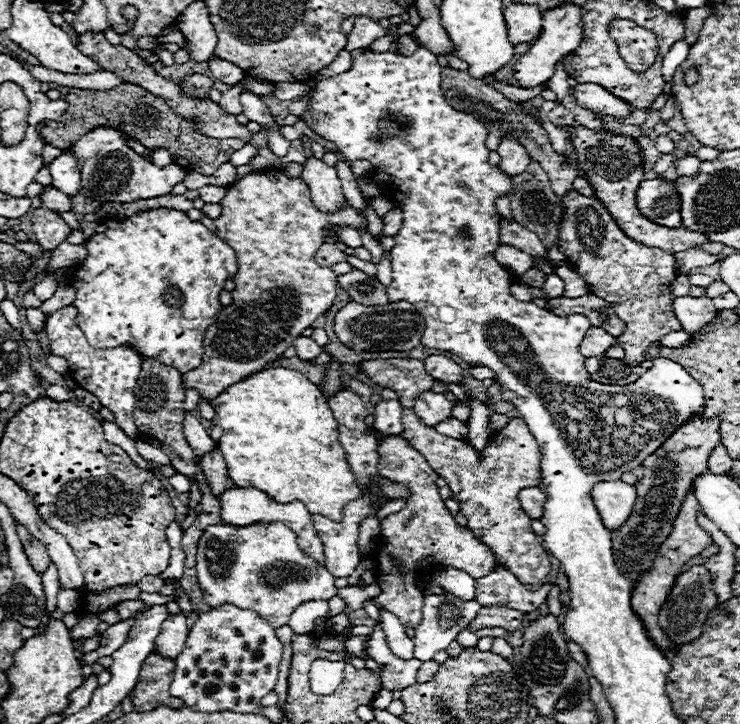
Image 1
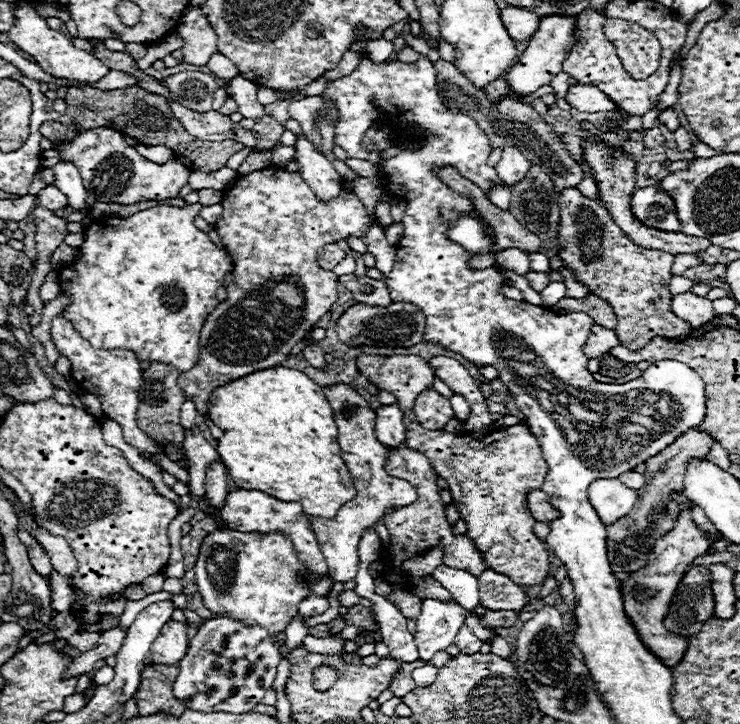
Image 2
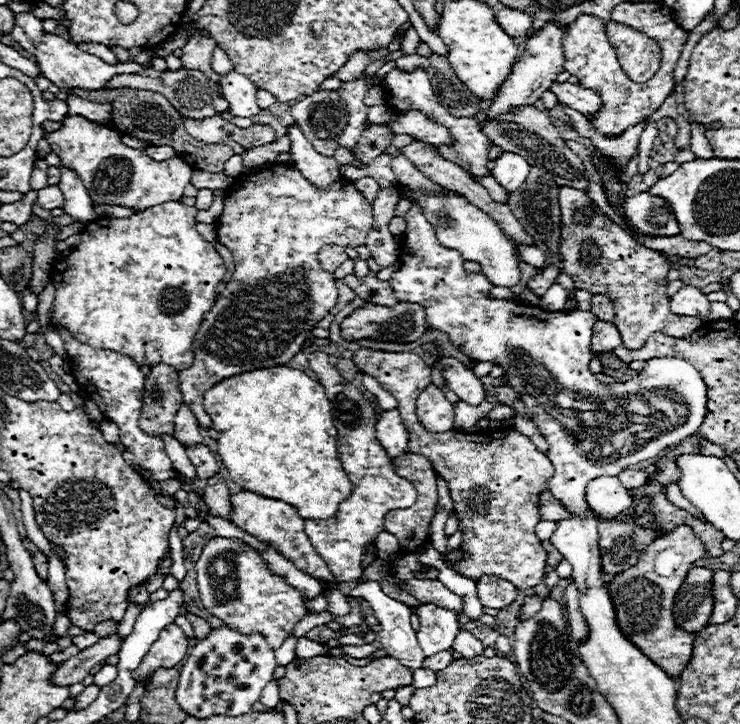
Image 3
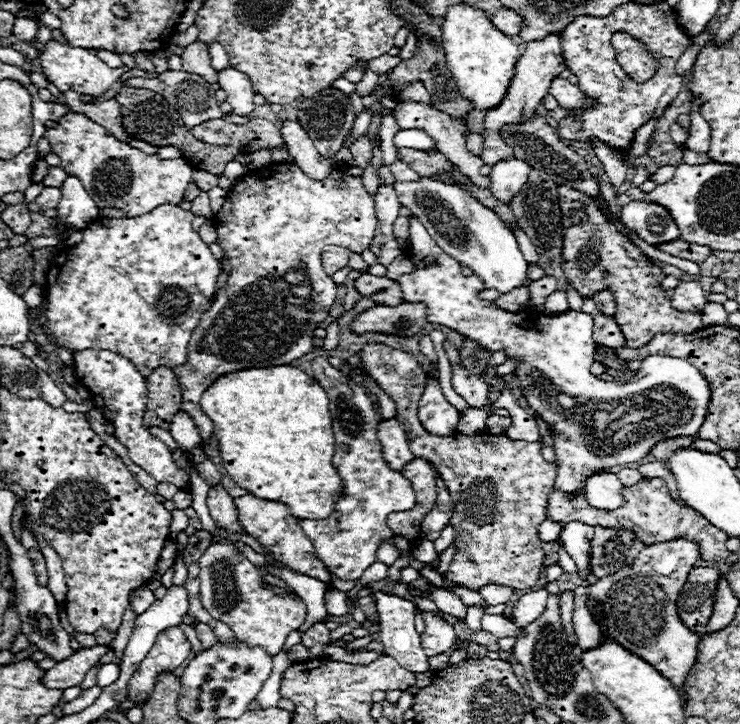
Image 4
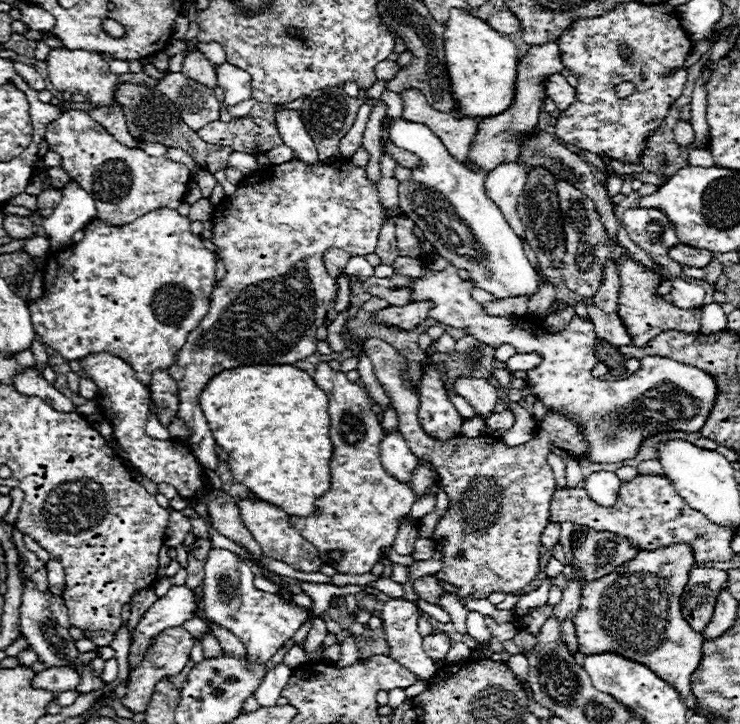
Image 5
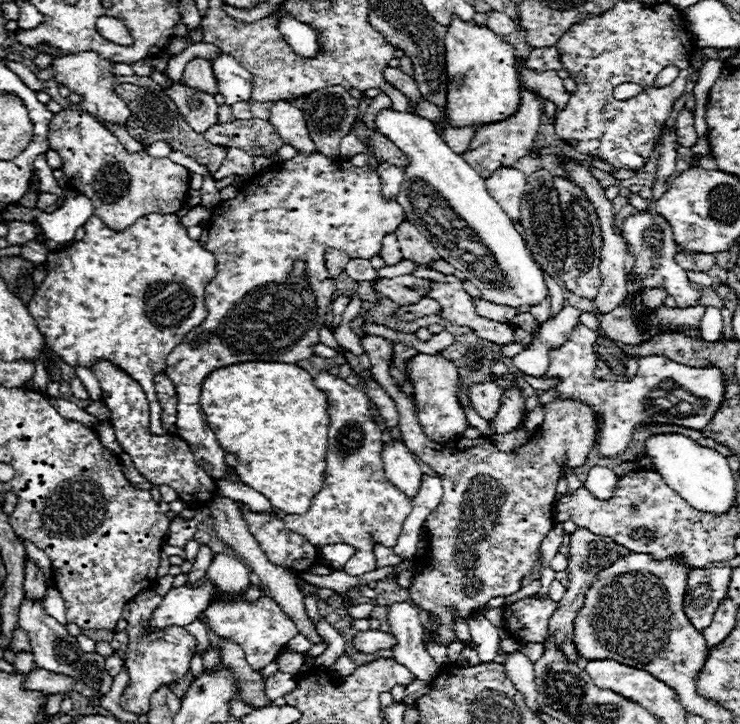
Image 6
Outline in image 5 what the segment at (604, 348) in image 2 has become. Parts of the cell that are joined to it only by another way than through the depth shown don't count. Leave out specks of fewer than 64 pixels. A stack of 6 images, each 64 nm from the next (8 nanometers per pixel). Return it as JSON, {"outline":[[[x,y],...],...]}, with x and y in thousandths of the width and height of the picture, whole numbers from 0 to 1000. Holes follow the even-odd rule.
{"outline":[[[795,423],[795,436],[803,445],[803,459],[811,470],[824,472],[827,478],[838,478],[838,475],[854,475],[854,464],[849,461],[841,439],[835,436],[835,431],[814,431],[805,423]]]}

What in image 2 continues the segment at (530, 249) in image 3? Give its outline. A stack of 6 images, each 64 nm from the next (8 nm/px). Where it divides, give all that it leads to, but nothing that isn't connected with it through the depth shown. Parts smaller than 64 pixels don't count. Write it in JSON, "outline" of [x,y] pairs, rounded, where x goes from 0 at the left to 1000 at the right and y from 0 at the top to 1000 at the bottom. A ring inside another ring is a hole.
{"outline":[[[714,348],[714,359],[716,359],[716,370],[722,376],[741,376],[743,373],[743,362],[735,351],[730,348]]]}

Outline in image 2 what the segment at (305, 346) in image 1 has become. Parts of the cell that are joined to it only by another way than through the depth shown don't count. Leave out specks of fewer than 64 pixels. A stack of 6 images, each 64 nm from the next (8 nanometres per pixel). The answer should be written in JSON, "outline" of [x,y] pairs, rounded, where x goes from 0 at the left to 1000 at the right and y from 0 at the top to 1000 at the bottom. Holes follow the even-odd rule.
{"outline":[[[416,478],[411,486],[408,486],[408,492],[416,497],[416,503],[419,506],[424,506],[424,508],[438,508],[441,506],[441,497],[438,497],[438,492],[441,492],[441,486],[435,483],[435,481],[430,481],[430,478]]]}

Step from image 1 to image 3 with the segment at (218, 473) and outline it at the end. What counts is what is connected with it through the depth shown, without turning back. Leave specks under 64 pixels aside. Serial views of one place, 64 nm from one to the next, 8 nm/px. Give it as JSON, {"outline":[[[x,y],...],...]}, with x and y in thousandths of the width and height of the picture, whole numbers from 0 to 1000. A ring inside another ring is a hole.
{"outline":[[[292,655],[289,660],[281,663],[281,671],[276,677],[276,693],[281,699],[281,704],[289,713],[297,713],[303,718],[311,718],[314,710],[314,696],[311,696],[311,680],[305,674],[305,666],[300,663],[297,655]]]}

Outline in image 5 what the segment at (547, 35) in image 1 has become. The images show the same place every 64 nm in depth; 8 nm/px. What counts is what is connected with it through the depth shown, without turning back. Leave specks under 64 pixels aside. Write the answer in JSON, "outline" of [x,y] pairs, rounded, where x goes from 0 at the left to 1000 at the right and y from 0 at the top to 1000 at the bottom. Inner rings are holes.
{"outline":[[[741,58],[732,64],[716,64],[714,75],[703,80],[700,88],[700,116],[697,116],[697,138],[692,141],[692,149],[686,149],[686,155],[668,160],[662,166],[651,166],[646,171],[646,182],[641,188],[641,196],[635,202],[635,213],[632,221],[641,224],[649,235],[662,238],[676,227],[684,224],[697,224],[697,218],[703,215],[703,193],[714,185],[722,182],[724,171],[727,171],[727,160],[730,160],[730,149],[735,141],[735,105],[743,105],[746,99],[759,99],[762,88],[757,80],[757,69],[754,69],[754,58]]]}

